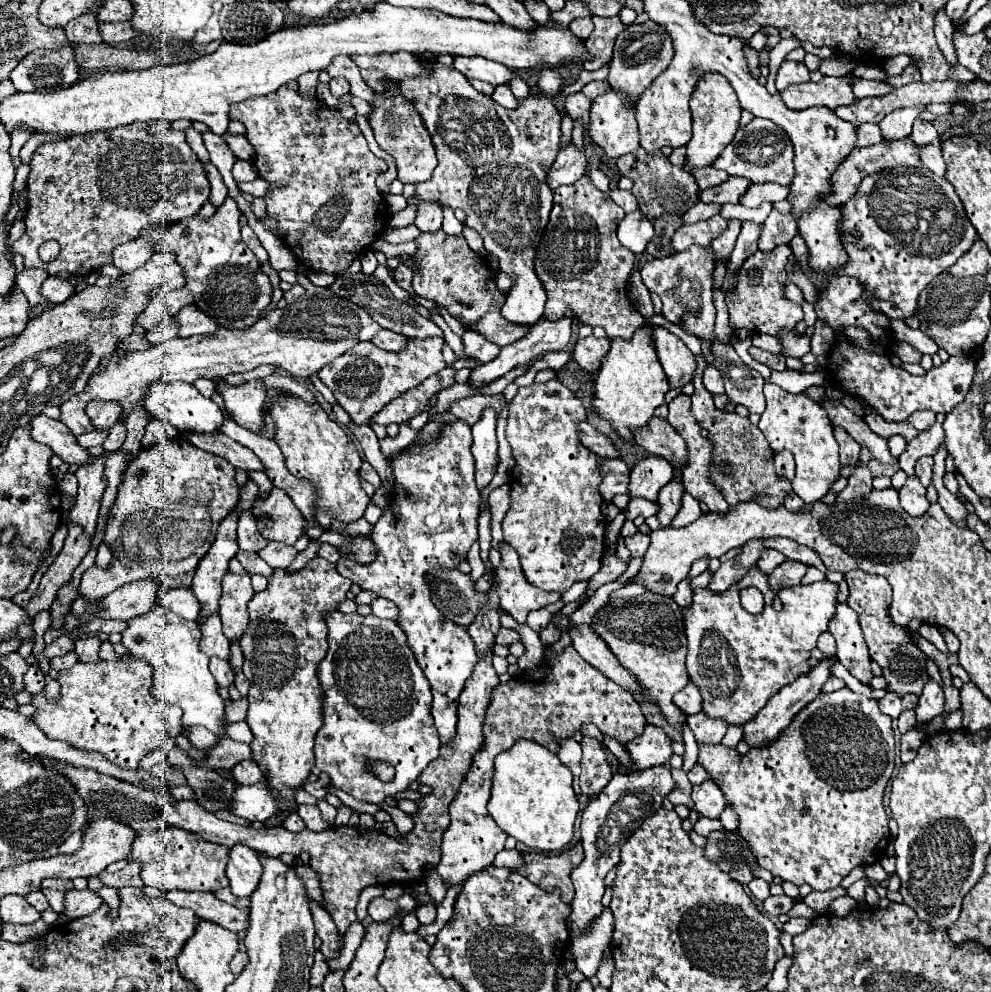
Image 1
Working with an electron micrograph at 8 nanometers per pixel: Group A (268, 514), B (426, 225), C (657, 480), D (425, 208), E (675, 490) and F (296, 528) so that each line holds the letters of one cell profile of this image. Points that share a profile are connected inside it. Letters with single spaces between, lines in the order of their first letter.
A F
B D
C
E

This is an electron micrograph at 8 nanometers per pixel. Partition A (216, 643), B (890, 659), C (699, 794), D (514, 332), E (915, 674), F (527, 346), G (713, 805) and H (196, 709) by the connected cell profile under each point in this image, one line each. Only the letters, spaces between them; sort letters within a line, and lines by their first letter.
A
B E
C G
D
F
H

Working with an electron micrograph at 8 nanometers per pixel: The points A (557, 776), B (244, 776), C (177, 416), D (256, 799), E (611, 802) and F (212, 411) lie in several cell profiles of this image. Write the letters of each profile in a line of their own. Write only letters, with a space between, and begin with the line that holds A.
A
B
C F
D
E

